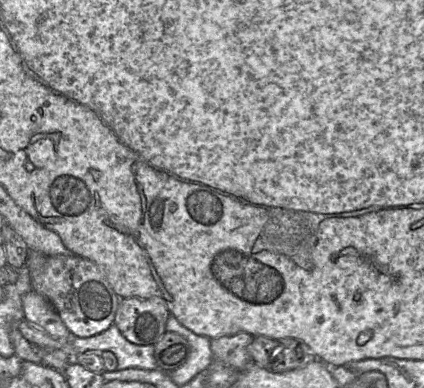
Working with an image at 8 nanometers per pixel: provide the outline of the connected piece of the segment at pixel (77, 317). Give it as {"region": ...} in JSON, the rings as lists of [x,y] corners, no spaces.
{"region":[[[76,255],[47,256],[38,275],[31,277],[31,286],[50,302],[74,337],[100,334],[114,323],[120,298],[100,268],[86,258]]]}

